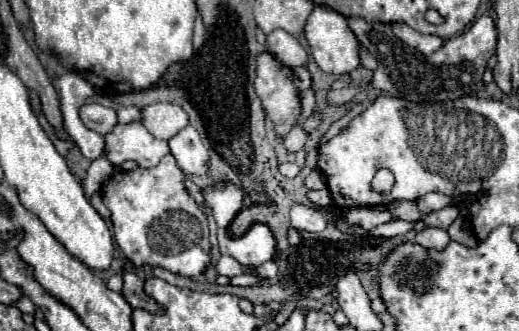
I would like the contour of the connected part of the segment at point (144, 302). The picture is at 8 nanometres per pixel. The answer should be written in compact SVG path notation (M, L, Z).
M124 272L124 274L122 274L122 292L120 292L120 294L124 296L124 300L126 300L132 308L144 308L144 310L152 310L152 312L160 310L160 308L156 306L156 302L152 302L152 298L148 298L148 296L144 294L142 284L144 284L144 280L142 280L140 276L136 276L134 272Z

